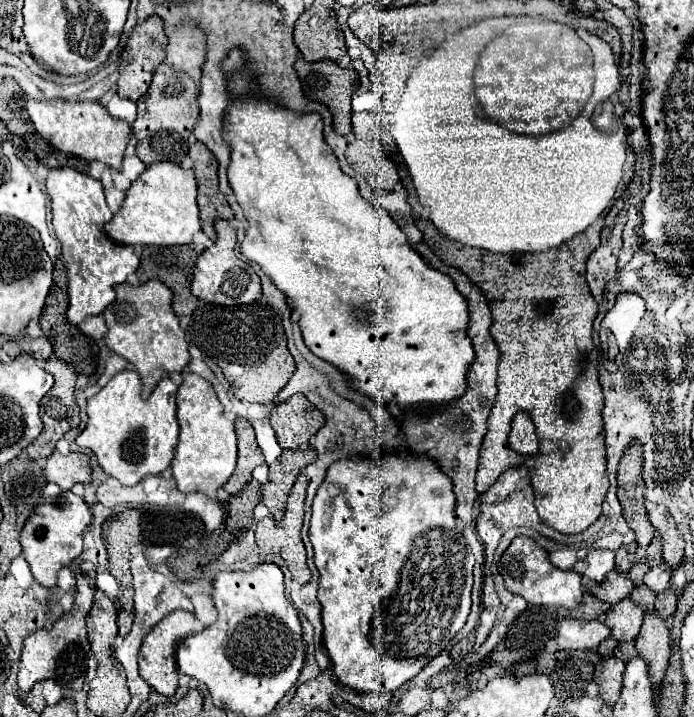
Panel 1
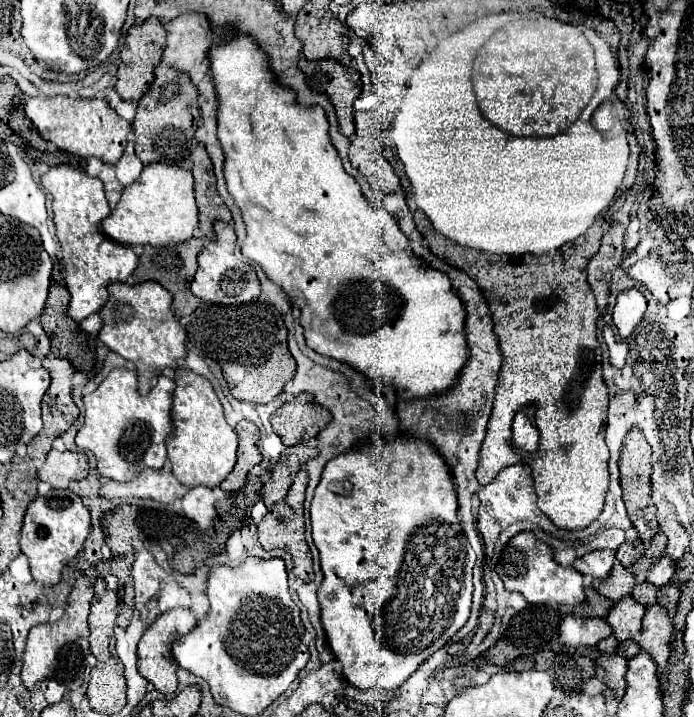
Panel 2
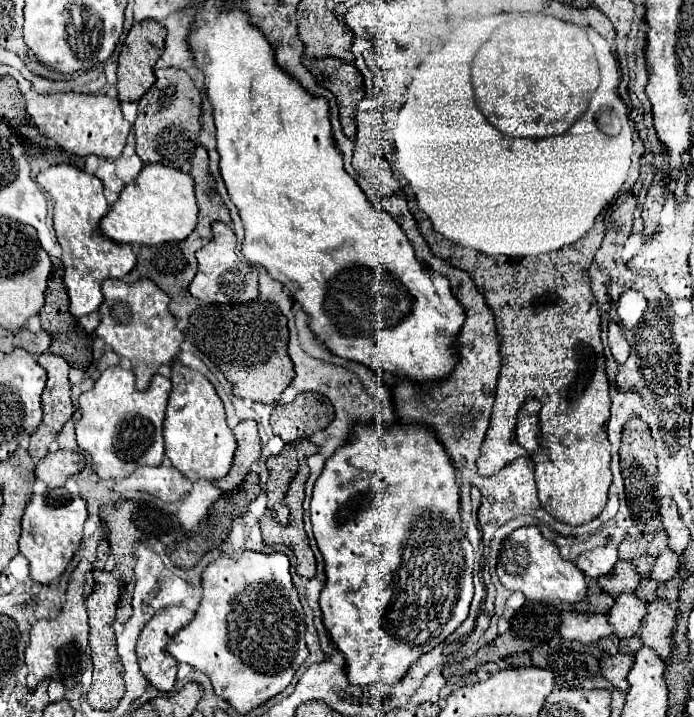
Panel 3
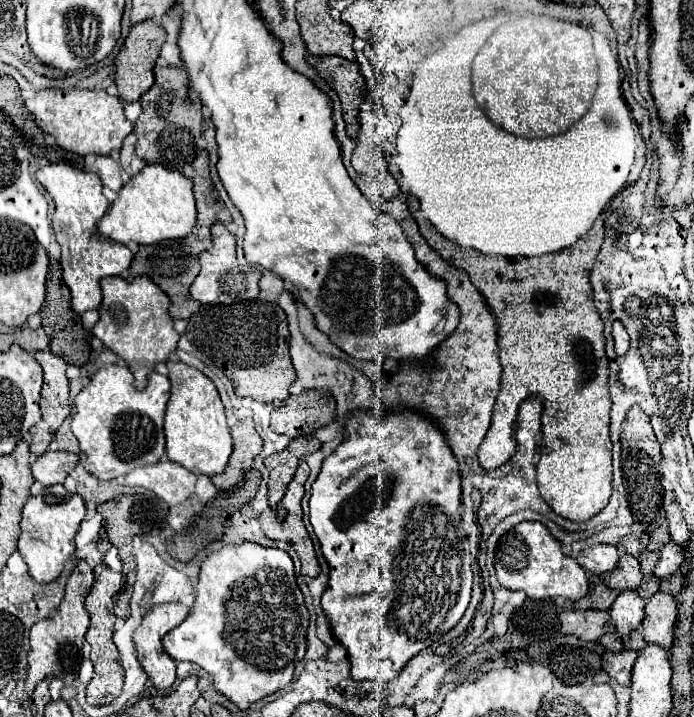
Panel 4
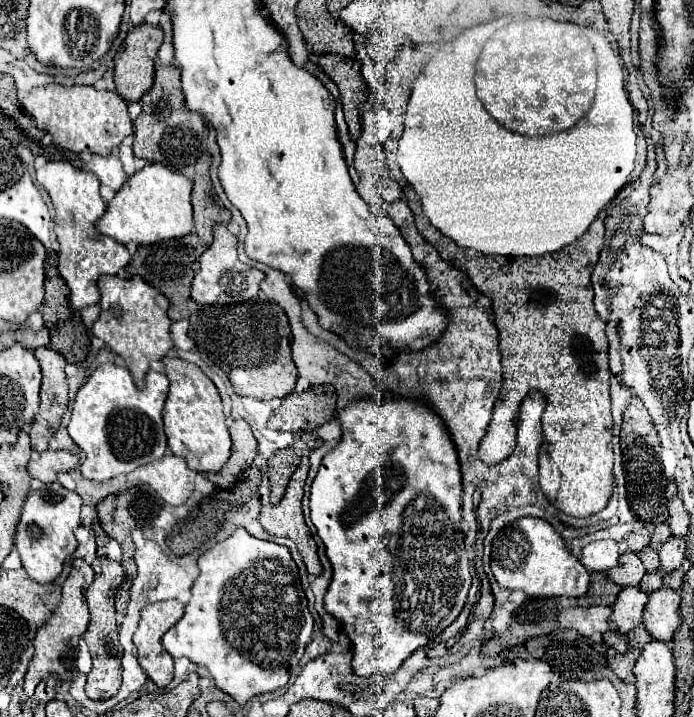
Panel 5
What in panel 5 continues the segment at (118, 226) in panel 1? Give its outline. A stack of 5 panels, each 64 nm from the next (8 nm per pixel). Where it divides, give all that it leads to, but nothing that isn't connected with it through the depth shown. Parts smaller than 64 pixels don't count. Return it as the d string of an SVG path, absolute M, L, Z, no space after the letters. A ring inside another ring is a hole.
M146 164L132 174L116 196L108 202L106 214L96 222L96 230L120 244L154 244L162 240L182 238L192 230L192 180L180 172L172 172L160 164Z

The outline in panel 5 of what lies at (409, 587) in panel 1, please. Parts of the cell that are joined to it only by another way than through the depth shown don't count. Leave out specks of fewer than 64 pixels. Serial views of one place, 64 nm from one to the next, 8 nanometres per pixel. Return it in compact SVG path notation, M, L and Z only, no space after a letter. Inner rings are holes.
M385 398L382 399L382 402L356 400L356 402L348 404L342 412L338 412L338 418L342 422L342 440L330 454L324 456L322 466L316 474L316 478L312 482L312 490L310 490L310 518L312 518L312 524L316 526L320 540L324 542L326 556L334 570L332 582L324 596L324 608L328 614L332 614L338 620L342 632L348 636L348 640L352 644L354 674L356 676L388 676L388 674L394 674L402 666L402 662L408 656L412 656L412 652L426 646L434 638L438 638L442 634L442 630L458 618L460 610L466 604L472 576L470 576L470 566L468 566L466 544L460 538L460 530L458 530L458 522L462 520L462 514L460 514L460 504L462 504L462 500L460 500L460 496L462 496L460 466L458 466L454 442L442 422L442 418L438 414L434 414L432 408L428 408L424 404L410 402L406 398L394 398L390 402Z

